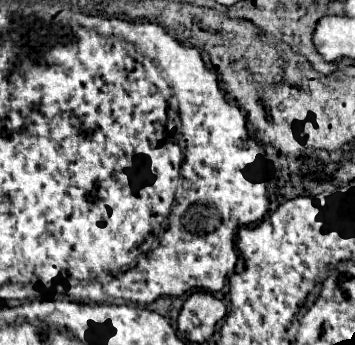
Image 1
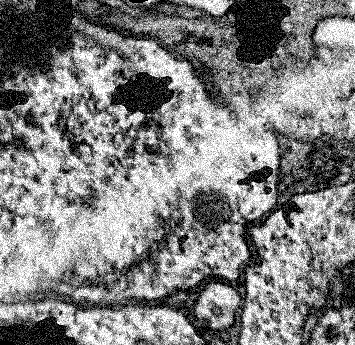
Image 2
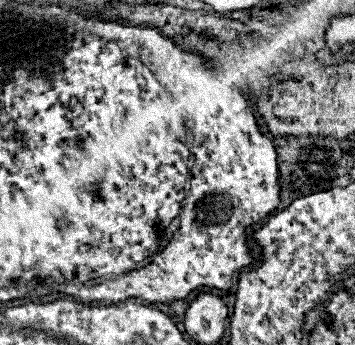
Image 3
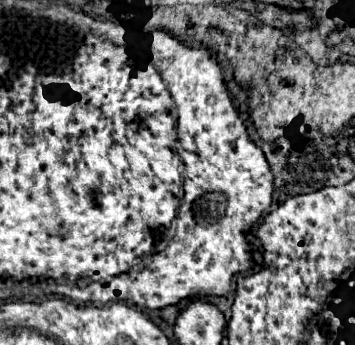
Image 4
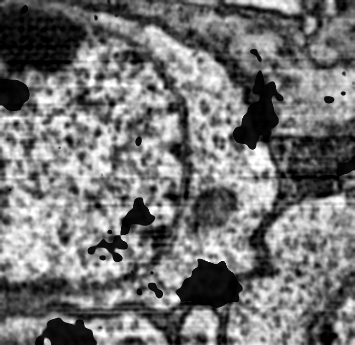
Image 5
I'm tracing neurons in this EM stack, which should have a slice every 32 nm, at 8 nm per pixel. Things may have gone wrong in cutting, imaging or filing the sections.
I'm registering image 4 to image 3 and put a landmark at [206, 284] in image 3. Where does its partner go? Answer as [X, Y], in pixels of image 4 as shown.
[200, 288]

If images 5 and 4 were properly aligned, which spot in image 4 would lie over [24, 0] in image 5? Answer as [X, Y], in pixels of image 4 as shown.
[26, 3]

